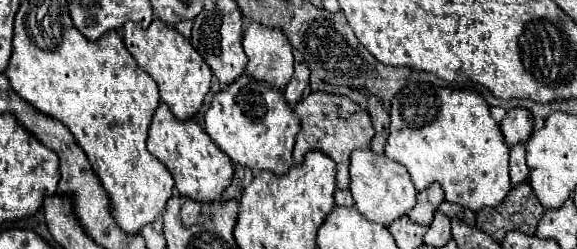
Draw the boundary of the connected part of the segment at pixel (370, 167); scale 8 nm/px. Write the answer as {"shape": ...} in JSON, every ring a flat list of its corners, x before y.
{"shape":[[357,149,351,153,351,195,355,199,355,209,369,221,379,225,389,225,397,217,403,217,415,205,417,191,405,167,387,159,385,155,375,155,371,149]]}

